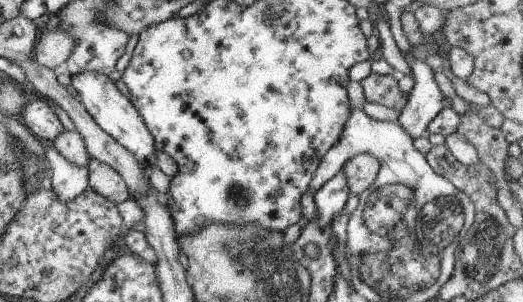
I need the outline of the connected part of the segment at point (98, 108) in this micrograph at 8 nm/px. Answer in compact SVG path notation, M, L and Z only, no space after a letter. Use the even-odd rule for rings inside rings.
M80 73L71 75L70 85L76 90L76 99L84 110L92 117L97 127L110 135L114 142L131 153L136 162L148 171L156 163L156 145L148 132L134 105L116 89L114 83L106 75L100 73Z

